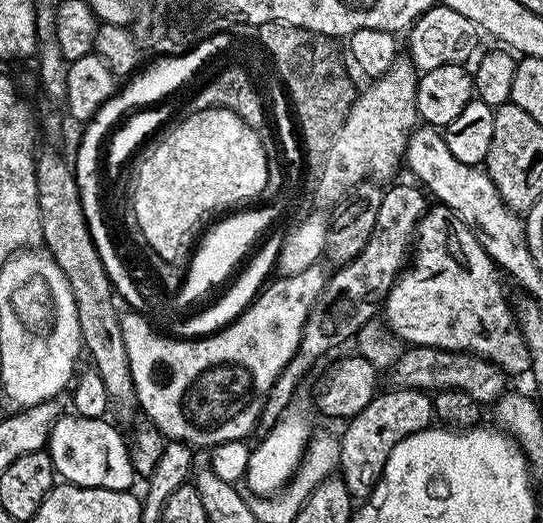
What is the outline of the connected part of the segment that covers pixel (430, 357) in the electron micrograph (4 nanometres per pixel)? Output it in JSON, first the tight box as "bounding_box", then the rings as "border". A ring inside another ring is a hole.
{"bounding_box":[389,345,509,404],"border":[[[408,345],[402,356],[391,365],[389,375],[391,375],[390,385],[401,390],[428,392],[456,390],[473,396],[473,400],[481,404],[498,402],[508,389],[507,381],[509,381],[504,370],[487,358],[468,354],[465,350],[442,350],[432,346]]]}

